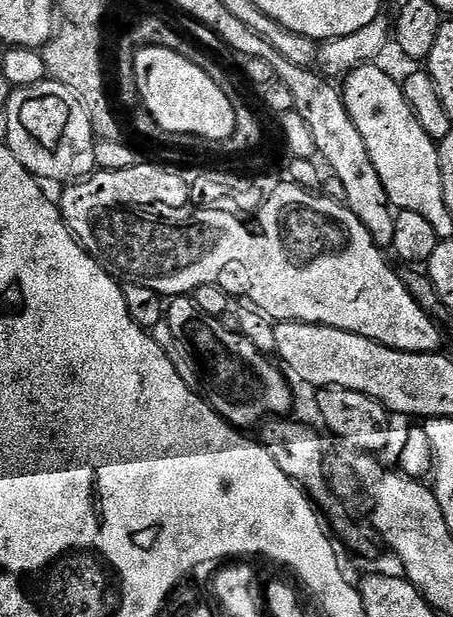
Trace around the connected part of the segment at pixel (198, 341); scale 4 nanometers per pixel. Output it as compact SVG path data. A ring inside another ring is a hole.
M176 297L167 304L166 320L174 337L184 343L195 359L196 371L200 375L199 390L227 423L237 429L255 428L269 417L289 414L287 411L292 407L289 376L279 367L280 372L271 363L272 359L260 352L240 331L226 329L219 318L202 315L188 297Z

